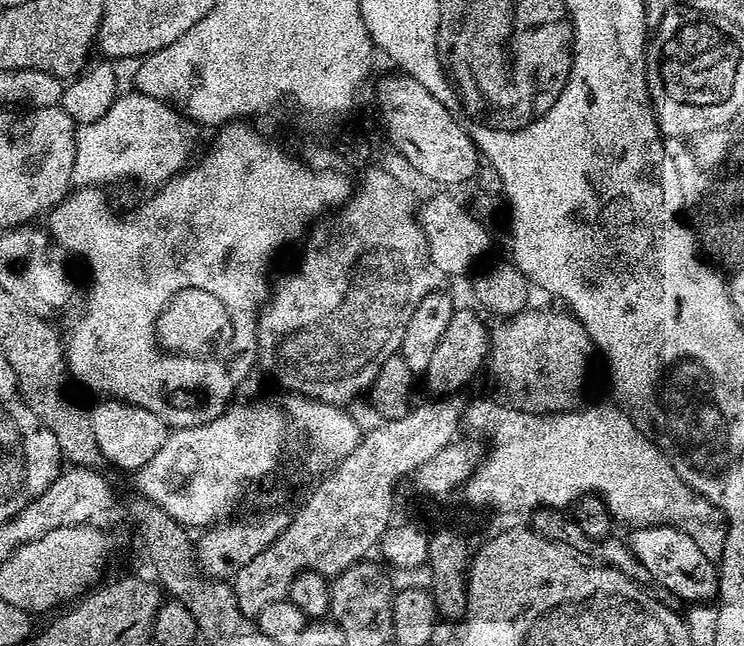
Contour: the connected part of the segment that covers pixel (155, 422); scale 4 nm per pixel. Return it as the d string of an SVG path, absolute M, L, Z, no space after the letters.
M100 398L95 401L96 405L90 408L90 426L94 430L94 439L98 441L98 450L104 455L105 461L116 468L125 468L129 474L135 473L154 454L162 442L166 442L169 434L168 425L158 418L158 414L150 414L150 410L142 410L142 406L127 404L121 400Z

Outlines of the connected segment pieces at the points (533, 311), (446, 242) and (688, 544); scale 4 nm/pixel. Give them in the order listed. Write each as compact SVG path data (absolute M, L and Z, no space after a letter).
M529 306L517 316L501 319L497 328L490 332L490 343L486 355L486 372L492 375L500 387L499 399L509 408L519 412L555 414L570 412L581 407L580 395L584 392L584 371L588 368L588 355L593 355L592 339L584 333L583 326L567 311L547 312L544 308Z
M440 190L437 196L432 196L428 201L423 201L418 212L418 219L424 228L428 242L428 253L432 261L447 277L460 276L468 272L488 252L492 244L492 236L483 224L481 217L475 211L463 208L452 196L447 196L447 191Z
M646 524L636 526L626 536L628 549L646 566L653 582L666 586L672 596L685 605L707 604L717 599L720 591L720 573L717 565L706 558L698 542L690 534L672 524Z

